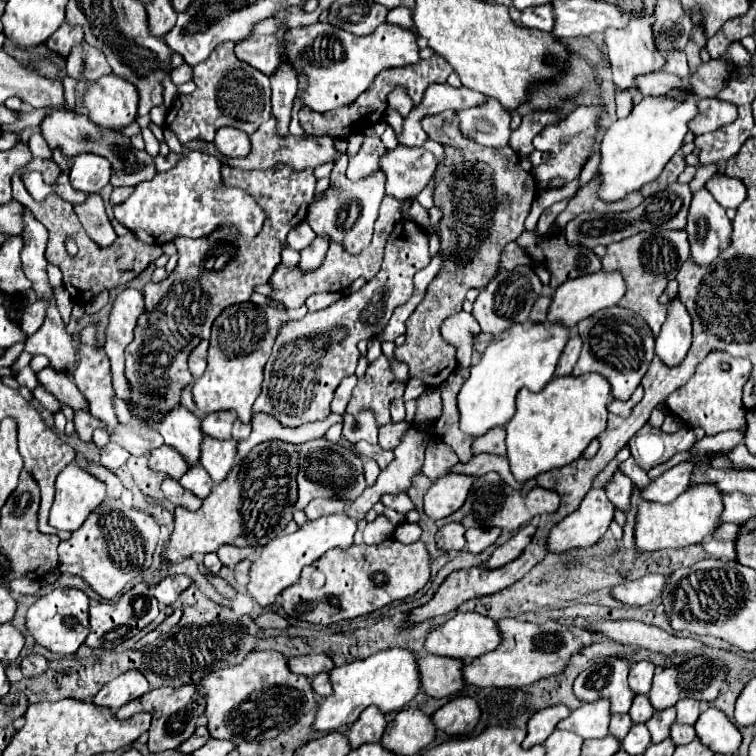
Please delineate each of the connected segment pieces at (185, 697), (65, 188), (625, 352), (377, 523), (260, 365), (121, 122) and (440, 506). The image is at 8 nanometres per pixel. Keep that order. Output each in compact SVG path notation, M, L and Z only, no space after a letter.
M182 685L178 689L172 689L172 687L152 689L144 697L138 697L136 701L130 701L128 705L120 707L116 711L116 717L128 719L136 713L148 711L152 715L152 725L150 725L150 731L148 731L148 751L158 753L158 751L166 751L166 749L176 749L182 741L186 741L194 733L196 721L200 717L200 711L196 709L198 703L192 703L194 693L196 693L194 685Z
M60 171L58 179L56 179L56 185L50 185L50 191L56 193L60 199L68 201L68 203L82 203L82 201L88 197L86 193L80 193L80 191L74 191L74 189L72 189L66 171Z
M608 307L580 321L578 333L582 337L582 353L572 375L598 373L610 383L614 399L630 399L654 357L654 337L648 325L644 325L644 319L628 309Z
M378 515L372 523L366 525L364 529L364 543L380 543L380 541L386 541L392 537L392 531L394 531L394 525L384 517L384 515Z
M250 301L236 303L224 309L214 325L208 349L208 367L200 379L194 381L192 395L194 403L202 413L234 411L238 421L250 423L250 409L256 397L260 395L262 371L270 357L270 349L282 323L300 319L306 315L306 309L278 309L270 305L254 305Z
M106 75L98 81L92 81L86 87L82 101L88 109L88 117L104 129L122 131L126 125L136 121L136 87L120 81L116 75Z
M444 475L424 495L424 513L432 519L444 519L452 515L460 505L464 503L464 497L468 497L468 489L472 487L474 477L468 475Z

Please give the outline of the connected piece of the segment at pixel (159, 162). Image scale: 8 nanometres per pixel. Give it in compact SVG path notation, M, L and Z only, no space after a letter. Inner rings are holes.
M170 153L170 155L166 155L166 157L162 157L162 155L154 157L154 163L156 163L156 173L162 173L162 171L172 169L172 167L176 165L176 161L178 161L178 155L176 155L176 153Z

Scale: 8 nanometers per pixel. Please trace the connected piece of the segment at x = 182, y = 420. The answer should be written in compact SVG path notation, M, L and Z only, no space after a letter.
M174 409L174 413L168 413L164 421L158 423L158 433L164 437L164 443L176 449L188 467L196 467L200 461L200 443L202 443L202 433L200 433L200 419L184 409Z

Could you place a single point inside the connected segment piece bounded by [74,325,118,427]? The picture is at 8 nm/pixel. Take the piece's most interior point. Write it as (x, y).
(92, 376)

